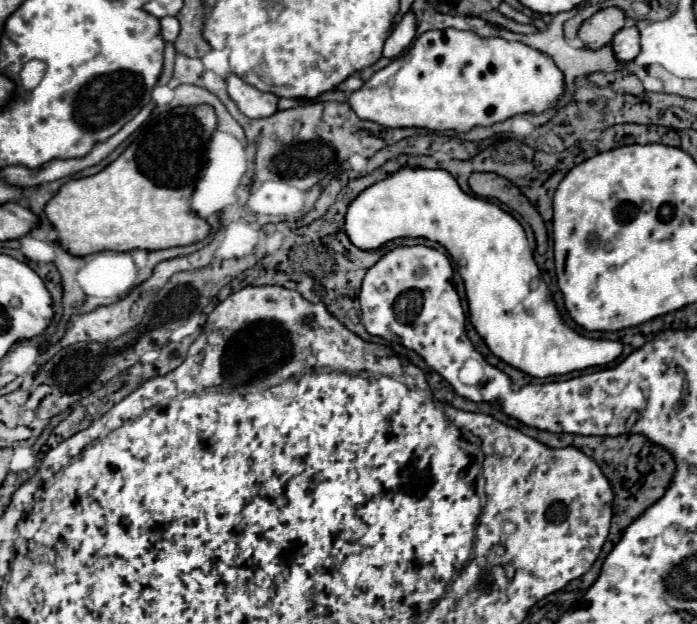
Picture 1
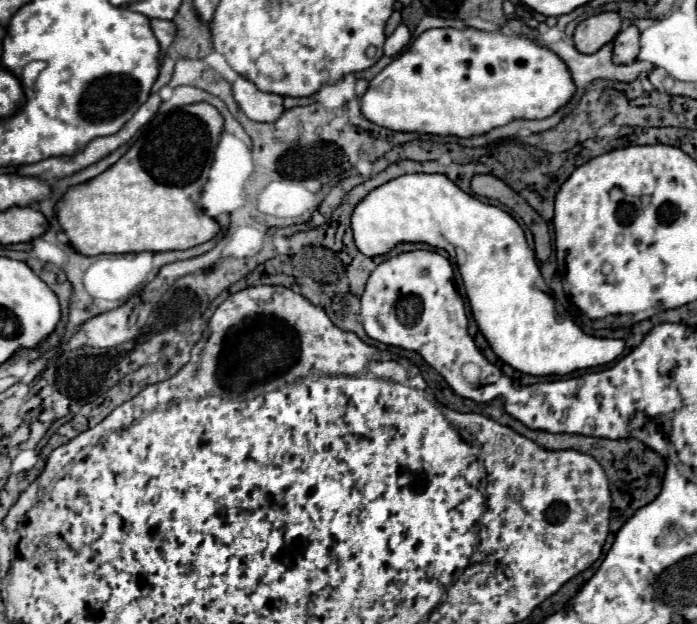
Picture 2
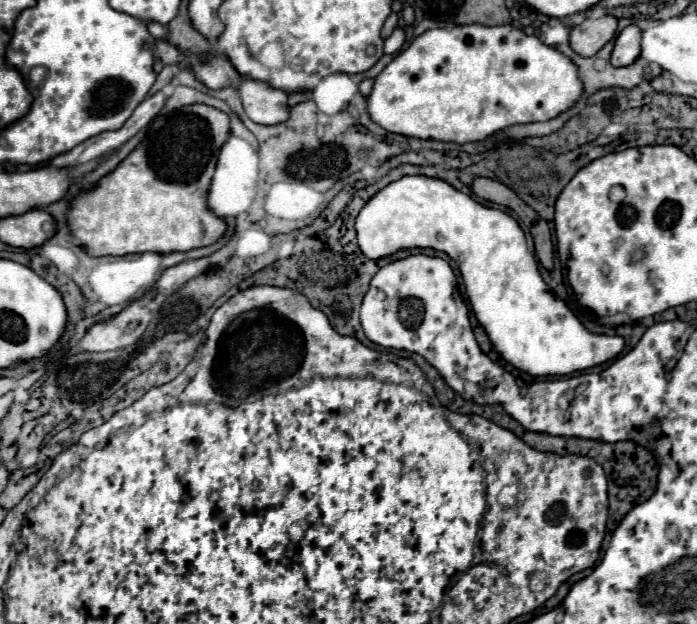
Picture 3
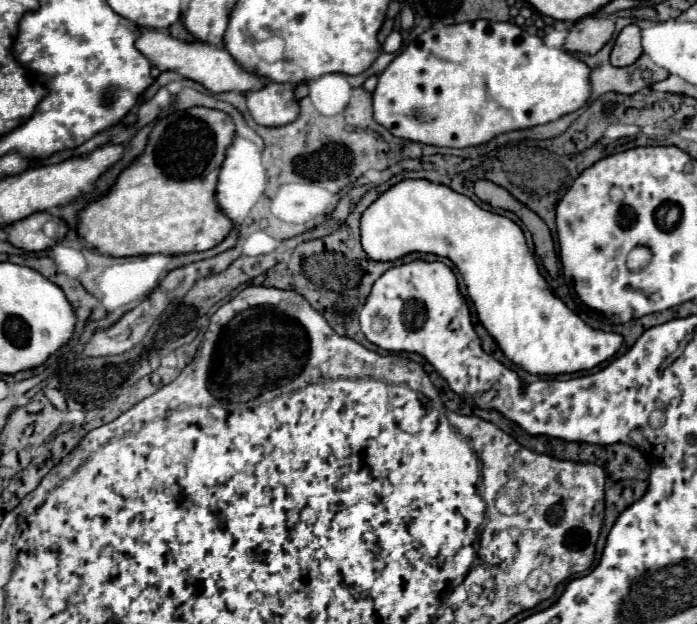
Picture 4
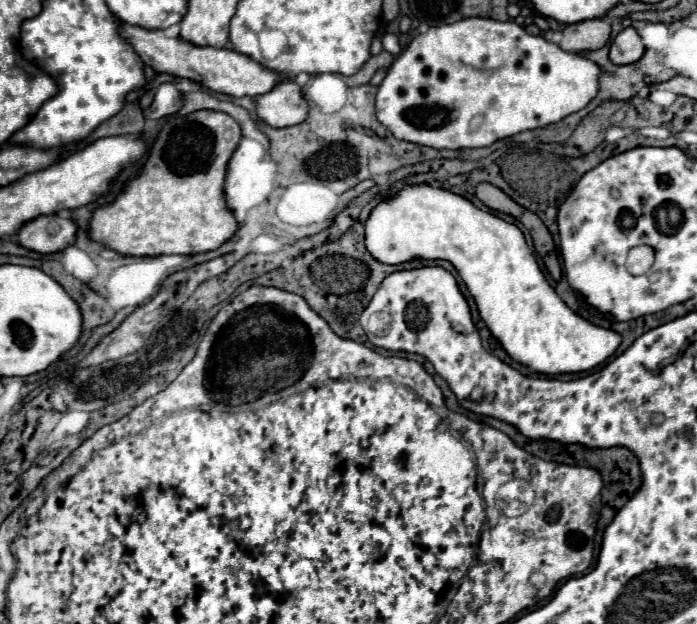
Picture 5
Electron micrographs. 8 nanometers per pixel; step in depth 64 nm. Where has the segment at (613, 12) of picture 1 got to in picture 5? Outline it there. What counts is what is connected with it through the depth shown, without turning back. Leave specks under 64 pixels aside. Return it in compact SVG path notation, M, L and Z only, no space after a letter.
M604 18L582 20L564 28L560 48L566 52L596 50L610 40L610 34L612 34L612 26Z

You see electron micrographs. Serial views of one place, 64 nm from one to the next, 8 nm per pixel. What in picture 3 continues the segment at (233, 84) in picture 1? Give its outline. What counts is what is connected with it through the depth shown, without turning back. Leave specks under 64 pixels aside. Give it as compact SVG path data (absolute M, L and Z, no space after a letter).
M244 78L238 84L238 96L242 100L242 106L250 120L258 124L280 124L288 118L288 94L282 90L274 90L264 82L256 82L250 78Z

